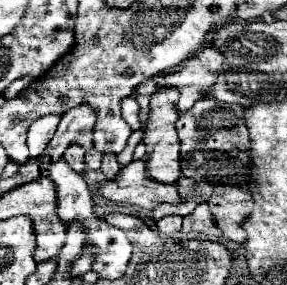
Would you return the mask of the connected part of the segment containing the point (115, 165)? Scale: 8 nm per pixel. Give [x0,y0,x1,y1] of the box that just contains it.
[101,153,121,179]

